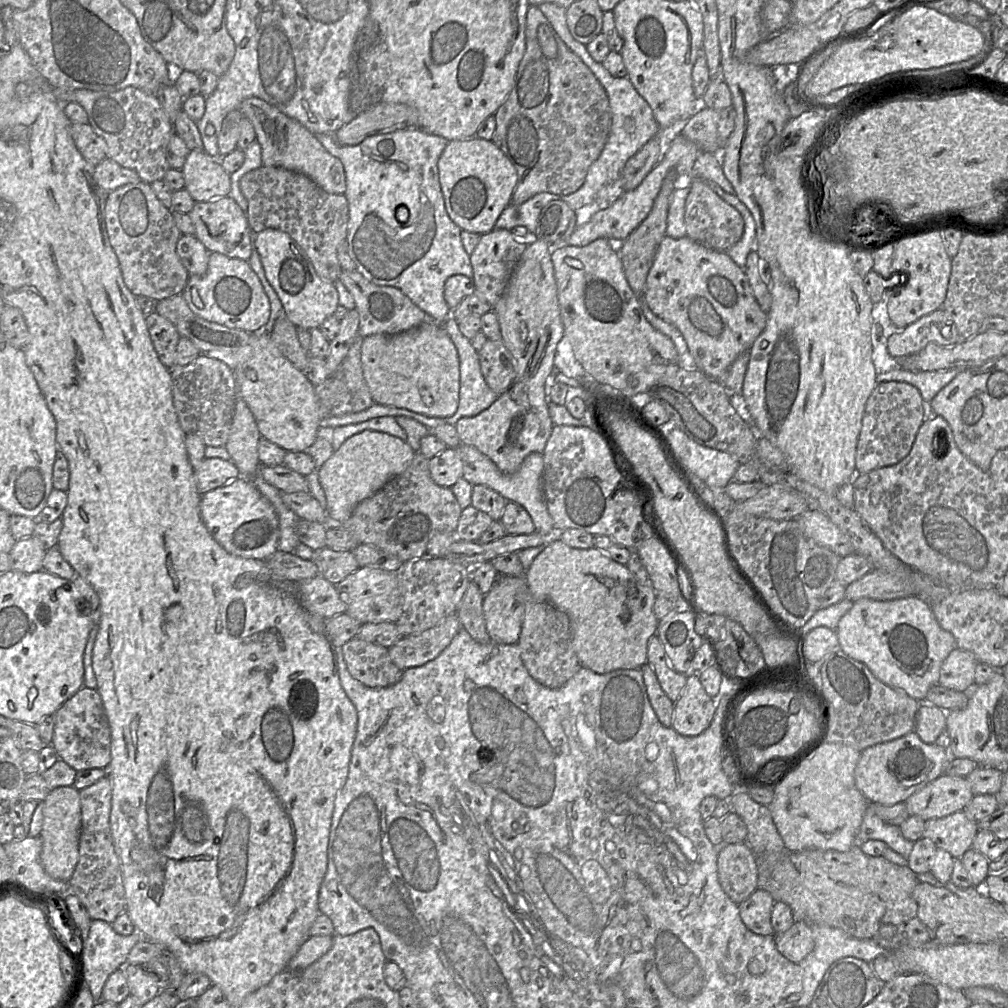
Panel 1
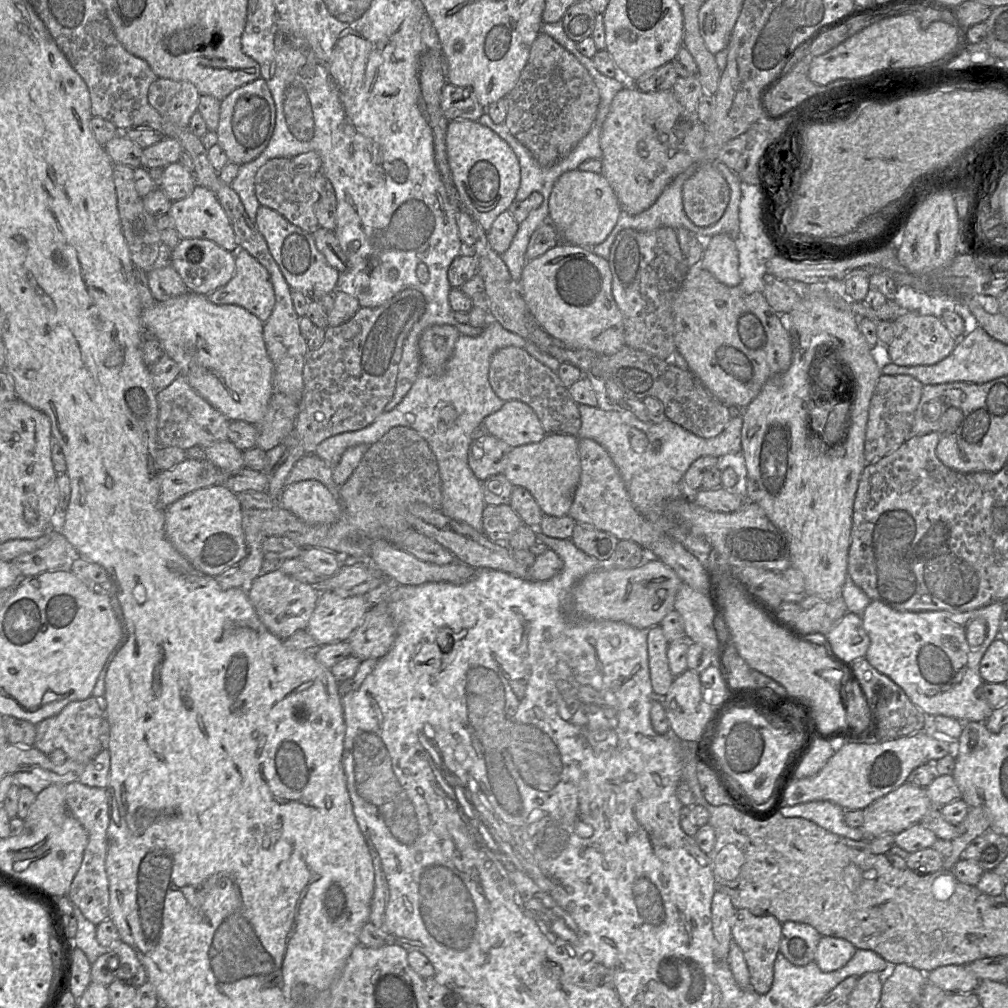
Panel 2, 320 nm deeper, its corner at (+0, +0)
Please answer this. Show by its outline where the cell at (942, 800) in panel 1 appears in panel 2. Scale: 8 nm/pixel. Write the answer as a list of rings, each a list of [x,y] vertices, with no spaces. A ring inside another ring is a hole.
[[[905,782],[862,810],[863,824],[860,829],[864,835],[863,840],[888,833],[898,834],[920,823],[933,807],[925,788]]]

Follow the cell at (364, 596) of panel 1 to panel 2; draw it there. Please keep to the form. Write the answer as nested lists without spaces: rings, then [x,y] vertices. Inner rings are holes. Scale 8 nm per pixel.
[[[332,591],[320,593],[316,607],[308,621],[306,631],[322,646],[348,640],[362,623],[370,604],[362,595],[343,597]]]

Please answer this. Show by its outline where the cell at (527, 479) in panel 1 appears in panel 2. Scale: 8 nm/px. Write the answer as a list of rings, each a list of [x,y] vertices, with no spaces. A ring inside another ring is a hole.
[[[564,433],[546,434],[538,443],[512,448],[503,472],[513,486],[526,488],[536,500],[543,515],[568,515],[581,475],[579,439]]]

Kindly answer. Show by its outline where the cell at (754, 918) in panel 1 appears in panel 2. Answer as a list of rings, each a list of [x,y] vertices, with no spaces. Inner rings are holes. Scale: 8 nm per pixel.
[[[736,909],[732,917],[732,940],[741,948],[750,973],[751,989],[767,993],[774,978],[774,963],[780,952],[782,923],[774,916],[756,916],[747,909]]]

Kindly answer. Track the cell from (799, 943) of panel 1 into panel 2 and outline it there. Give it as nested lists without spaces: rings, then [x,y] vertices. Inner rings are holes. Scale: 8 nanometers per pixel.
[[[822,936],[817,945],[814,962],[822,972],[832,972],[845,966],[856,950],[857,948],[845,939]]]

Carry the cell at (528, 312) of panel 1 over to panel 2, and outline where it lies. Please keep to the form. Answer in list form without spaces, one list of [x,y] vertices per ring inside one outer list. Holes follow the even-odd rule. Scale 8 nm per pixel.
[[[518,400],[505,402],[498,411],[485,417],[482,424],[488,429],[489,435],[512,448],[538,443],[546,436],[535,411]]]

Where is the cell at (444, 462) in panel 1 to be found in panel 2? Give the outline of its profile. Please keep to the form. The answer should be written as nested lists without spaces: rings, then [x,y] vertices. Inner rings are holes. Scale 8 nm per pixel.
[[[494,436],[479,438],[468,449],[469,467],[480,481],[485,481],[504,472],[511,450],[512,447]]]

